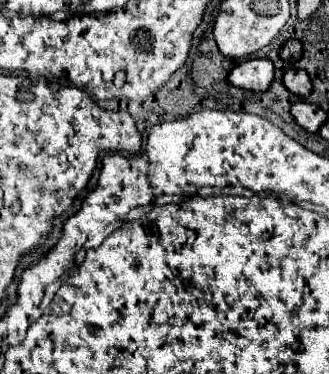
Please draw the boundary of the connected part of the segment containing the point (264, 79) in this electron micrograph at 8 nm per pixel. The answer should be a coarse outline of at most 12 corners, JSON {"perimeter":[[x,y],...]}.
{"perimeter":[[269,58],[245,60],[229,72],[229,82],[265,92],[275,76]]}

